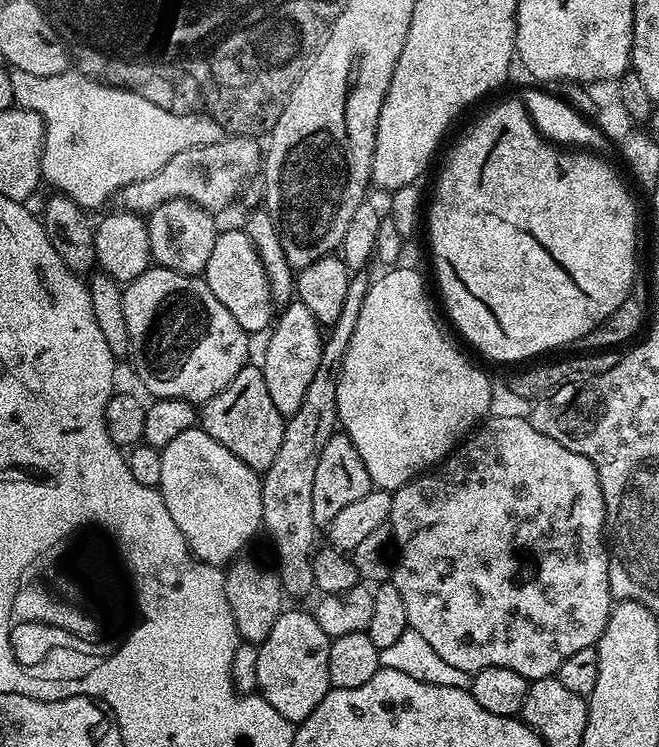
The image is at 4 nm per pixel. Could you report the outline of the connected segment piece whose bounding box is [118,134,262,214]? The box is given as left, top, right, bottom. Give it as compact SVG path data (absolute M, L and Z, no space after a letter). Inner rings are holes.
M228 134L225 135L223 140L210 142L210 146L191 148L190 150L182 150L182 154L174 154L174 158L170 158L170 162L166 162L166 166L162 166L160 172L150 174L138 182L130 182L125 188L121 188L118 193L119 207L137 214L147 214L154 211L158 206L162 206L162 202L193 200L194 203L200 204L202 207L207 208L209 212L216 214L219 213L219 208L226 207L255 176L257 179L261 168L261 141L251 136L233 136Z

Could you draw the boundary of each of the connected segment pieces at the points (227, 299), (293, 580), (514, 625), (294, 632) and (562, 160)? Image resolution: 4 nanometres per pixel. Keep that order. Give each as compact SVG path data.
M236 228L230 229L229 232L221 231L217 235L214 250L210 253L210 262L206 262L206 270L202 275L210 290L214 290L214 298L218 298L218 302L222 302L226 310L230 310L234 322L238 322L244 332L264 334L269 331L274 320L270 282L266 278L266 270L254 242L247 232Z
M356 274L349 279L345 303L341 313L338 314L338 320L327 331L322 358L319 360L314 379L306 390L302 405L285 421L278 458L261 477L264 519L262 528L265 533L268 531L268 536L272 539L272 552L276 555L274 568L289 597L304 596L314 588L312 557L317 547L316 532L318 532L318 526L314 522L313 502L315 471L318 470L323 447L336 434L339 425L337 382L340 379L350 338L353 337L354 328L358 324L358 316L362 314L362 302L366 302L370 283L369 277L366 277L367 275L364 274Z
M497 416L485 419L451 456L441 460L435 468L421 472L392 493L388 523L392 525L394 541L394 567L390 582L398 586L398 594L402 594L408 627L411 631L422 634L422 638L430 642L433 650L443 660L450 662L450 666L458 666L458 670L475 674L486 666L506 666L506 670L514 670L530 682L541 680L555 676L562 662L570 658L570 654L595 648L606 630L608 615L614 607L614 597L608 581L610 553L606 547L604 499L598 470L590 458L582 458L582 454L566 450L562 442L554 442L554 438L534 430L531 419Z
M308 612L280 613L274 630L259 644L258 676L256 686L259 695L264 697L282 718L299 722L304 720L326 698L330 690L330 646L332 640L318 626L315 615Z
M504 100L496 104L464 137L460 145L452 152L452 157L444 164L440 177L436 180L436 193L432 196L432 205L426 208L426 228L428 224L428 244L432 247L432 264L436 267L436 280L440 283L440 296L444 299L444 308L456 328L481 352L492 360L501 360L512 364L515 360L528 362L540 358L543 352L551 348L560 348L563 344L575 345L582 334L590 334L598 322L610 318L618 306L632 290L632 282L637 279L636 272L636 204L628 193L620 176L604 161L603 155L587 150L569 150L559 144L553 144L540 131L533 113L520 100Z

